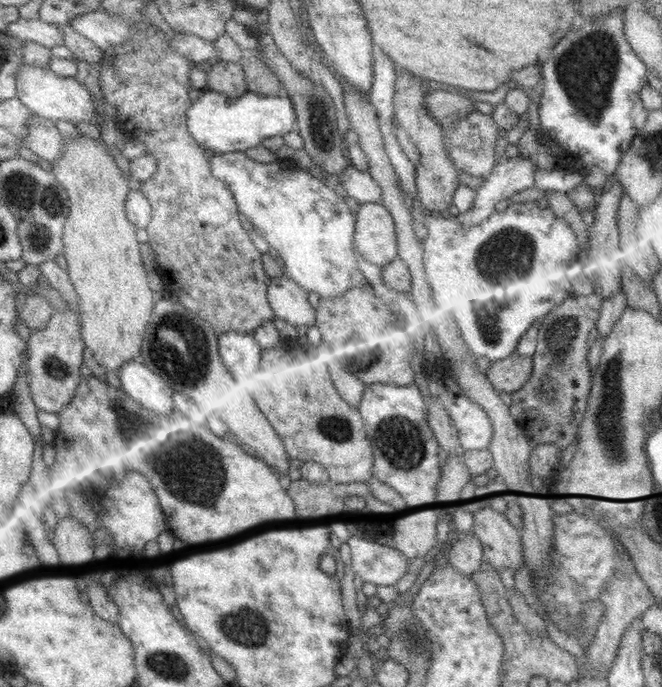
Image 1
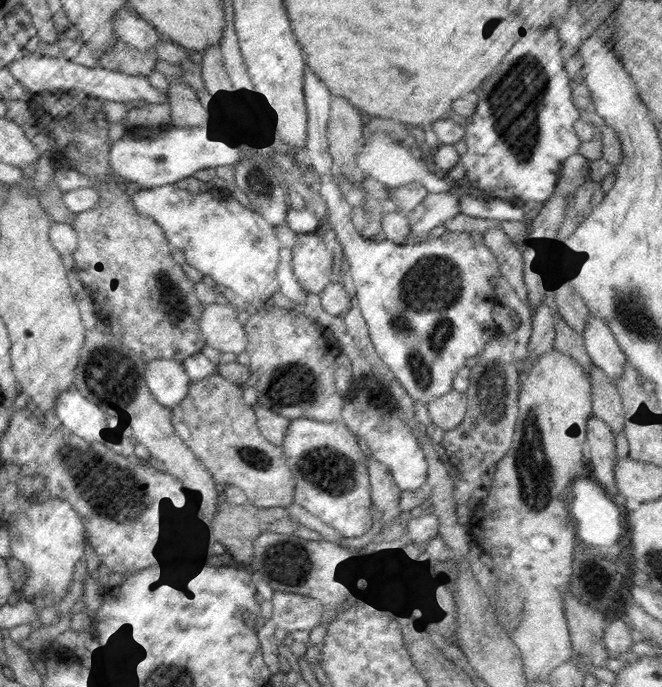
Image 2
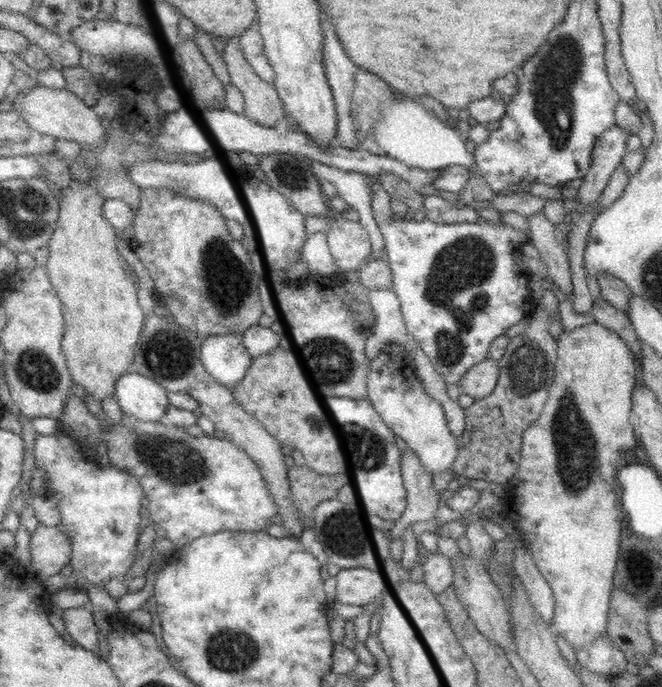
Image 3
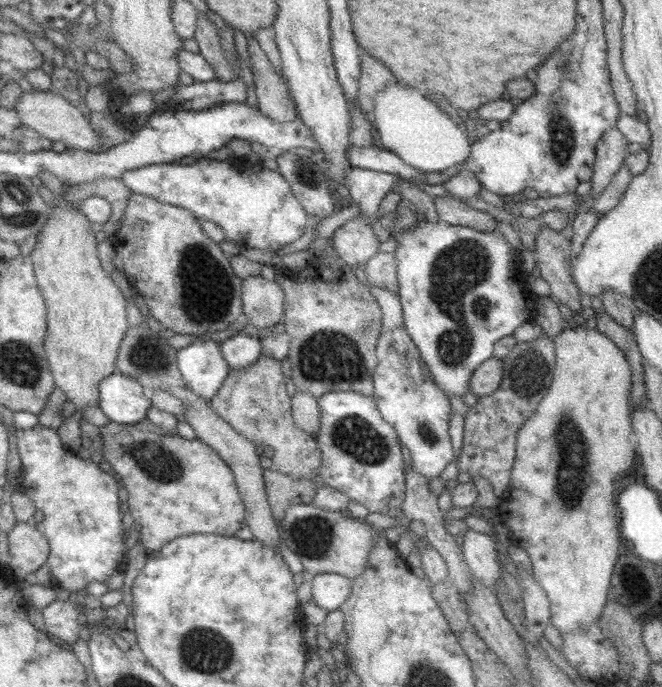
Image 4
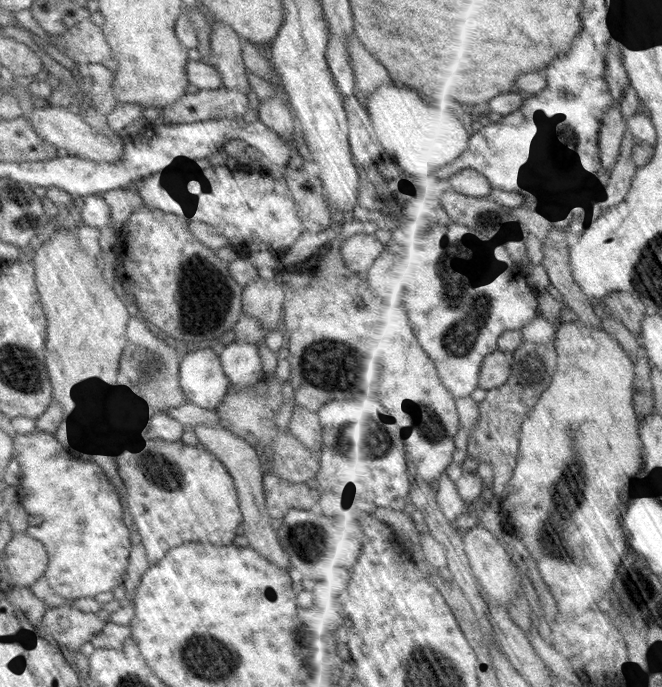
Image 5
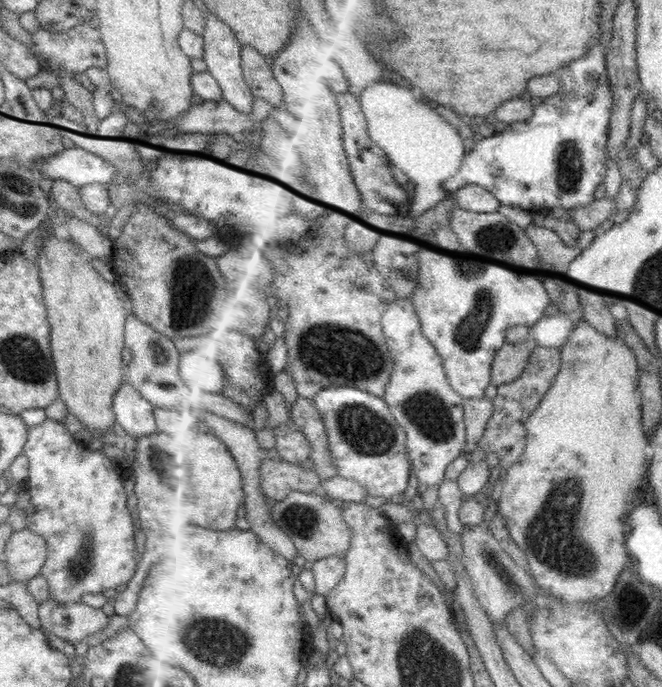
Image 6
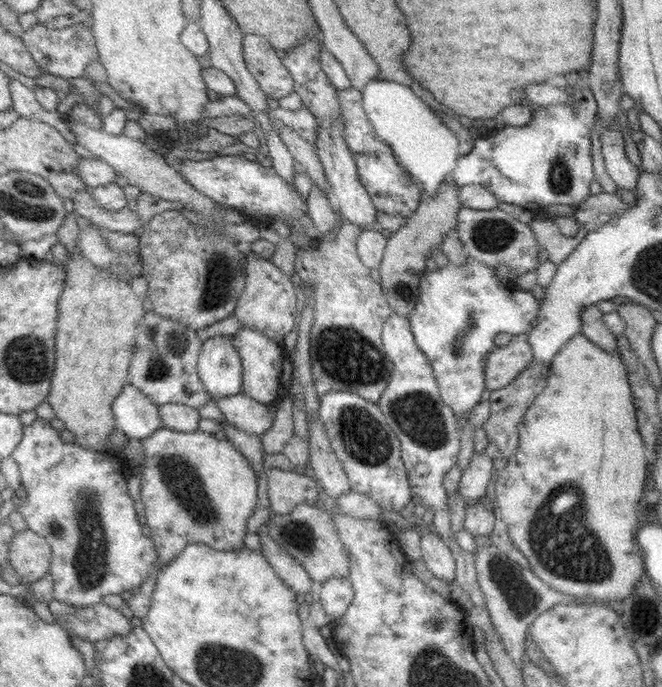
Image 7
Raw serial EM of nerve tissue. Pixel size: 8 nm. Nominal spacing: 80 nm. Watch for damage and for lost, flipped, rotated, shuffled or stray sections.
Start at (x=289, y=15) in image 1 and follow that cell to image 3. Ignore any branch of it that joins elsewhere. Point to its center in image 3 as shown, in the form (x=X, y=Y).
(x=264, y=106)

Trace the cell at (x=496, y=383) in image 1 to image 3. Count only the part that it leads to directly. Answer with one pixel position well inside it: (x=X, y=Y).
(x=480, y=382)

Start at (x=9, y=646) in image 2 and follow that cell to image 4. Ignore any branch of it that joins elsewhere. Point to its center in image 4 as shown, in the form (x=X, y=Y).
(x=62, y=619)

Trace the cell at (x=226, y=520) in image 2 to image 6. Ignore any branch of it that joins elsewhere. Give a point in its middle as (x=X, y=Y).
(x=279, y=478)

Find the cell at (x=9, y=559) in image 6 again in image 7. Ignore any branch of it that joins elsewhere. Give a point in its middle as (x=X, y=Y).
(x=30, y=554)

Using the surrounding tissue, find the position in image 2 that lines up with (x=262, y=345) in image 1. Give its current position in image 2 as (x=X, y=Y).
(x=190, y=369)

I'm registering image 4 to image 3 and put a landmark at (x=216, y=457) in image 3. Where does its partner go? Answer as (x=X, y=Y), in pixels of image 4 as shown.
(x=190, y=458)

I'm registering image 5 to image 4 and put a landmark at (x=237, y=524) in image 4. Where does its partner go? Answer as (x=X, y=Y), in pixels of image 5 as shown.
(x=236, y=530)

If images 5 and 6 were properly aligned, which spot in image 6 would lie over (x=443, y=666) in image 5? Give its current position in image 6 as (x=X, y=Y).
(x=434, y=659)

